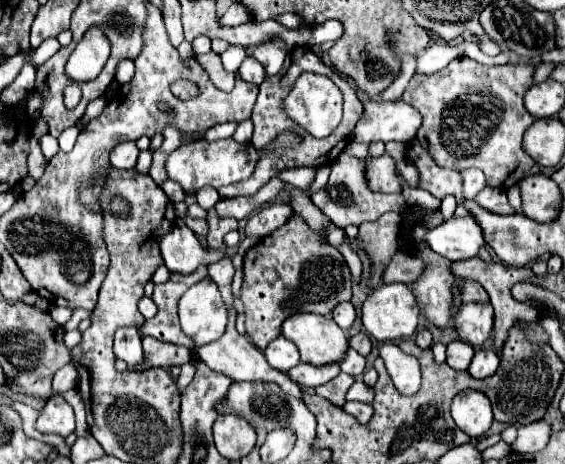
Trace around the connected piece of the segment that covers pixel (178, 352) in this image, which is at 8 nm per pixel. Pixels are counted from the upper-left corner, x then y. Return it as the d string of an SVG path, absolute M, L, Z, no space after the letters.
M151 336L143 338L143 350L147 356L147 362L151 366L161 366L161 368L171 368L171 366L183 366L185 362L191 360L191 350L167 342L159 342Z

